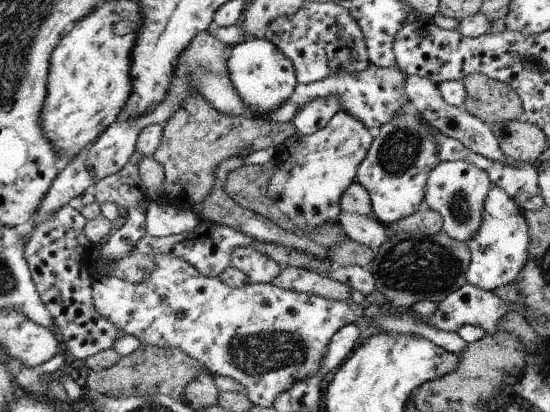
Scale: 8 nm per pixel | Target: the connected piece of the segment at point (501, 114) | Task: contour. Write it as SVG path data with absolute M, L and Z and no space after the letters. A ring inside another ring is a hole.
M477 73L462 80L468 98L463 108L487 125L523 119L521 99L507 84Z

